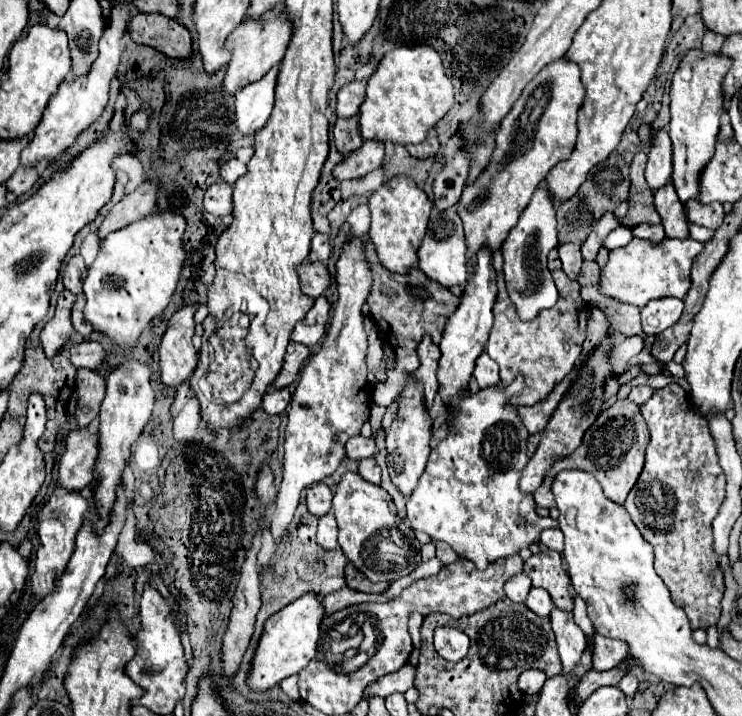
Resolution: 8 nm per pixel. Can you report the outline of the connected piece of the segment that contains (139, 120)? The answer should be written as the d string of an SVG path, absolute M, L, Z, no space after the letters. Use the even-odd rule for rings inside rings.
M139 111L131 117L131 129L133 131L145 131L147 125L149 125L149 111Z

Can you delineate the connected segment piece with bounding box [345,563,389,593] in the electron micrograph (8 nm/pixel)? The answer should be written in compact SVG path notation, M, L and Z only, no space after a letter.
M347 563L347 567L345 567L345 583L347 583L349 589L363 591L363 593L383 593L389 587L389 583L371 583L351 563Z

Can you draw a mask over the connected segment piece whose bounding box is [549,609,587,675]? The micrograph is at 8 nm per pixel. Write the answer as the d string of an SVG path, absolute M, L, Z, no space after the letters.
M553 609L549 619L551 619L551 625L553 625L557 651L559 651L559 657L561 657L561 675L573 675L573 671L577 669L577 665L581 661L585 645L587 645L585 635L575 625L573 613Z

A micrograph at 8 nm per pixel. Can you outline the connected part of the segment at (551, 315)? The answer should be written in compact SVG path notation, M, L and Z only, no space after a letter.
M563 269L553 271L555 285L559 289L559 301L555 307L541 311L537 319L533 321L521 321L517 319L515 307L507 297L505 291L505 279L503 273L497 273L497 303L493 305L495 323L485 347L485 353L499 365L501 385L507 387L511 381L521 375L525 379L525 389L521 395L515 395L517 405L535 405L537 401L545 399L555 383L559 383L575 365L581 345L585 341L585 329L587 329L587 317L589 309L585 301L579 297L579 283L573 283L567 279Z

